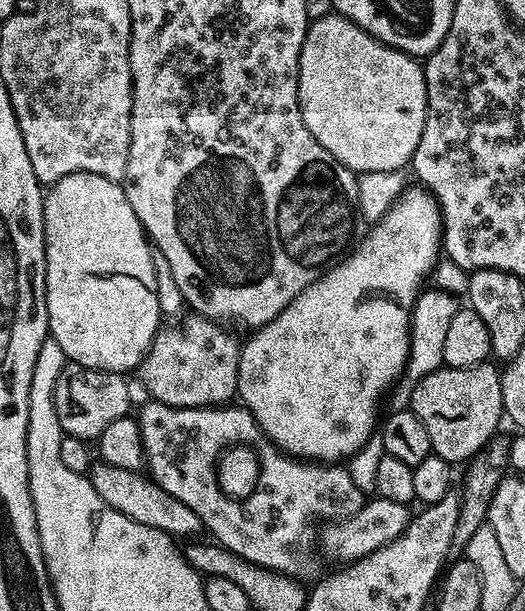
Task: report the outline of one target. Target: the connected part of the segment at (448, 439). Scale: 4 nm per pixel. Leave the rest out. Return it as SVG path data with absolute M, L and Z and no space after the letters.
M491 363L468 369L441 367L425 375L425 379L414 382L409 393L409 408L421 423L425 423L434 456L452 463L467 463L491 444L498 434L495 432L499 429L499 420L502 422L505 417L502 382L500 370L495 370Z

